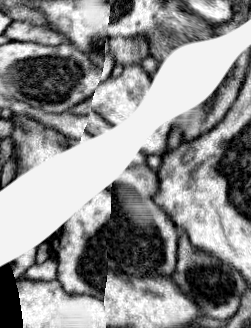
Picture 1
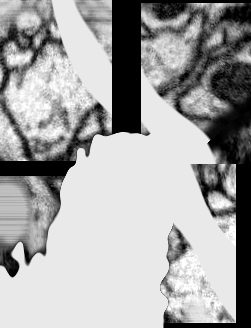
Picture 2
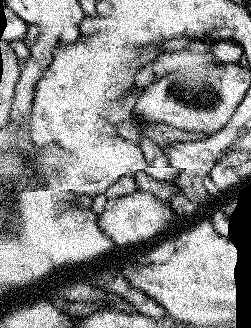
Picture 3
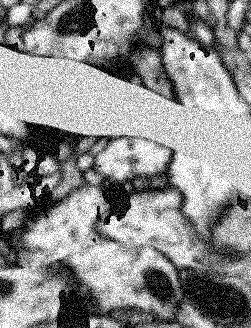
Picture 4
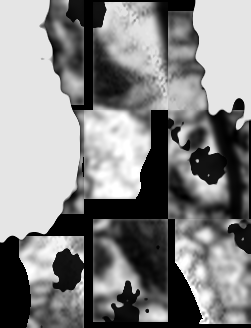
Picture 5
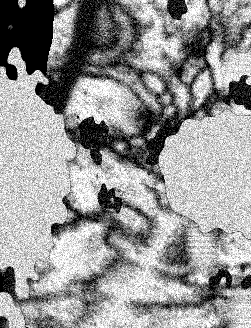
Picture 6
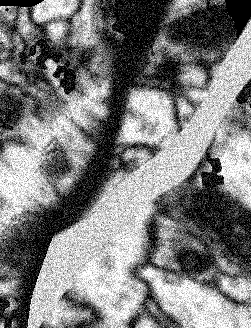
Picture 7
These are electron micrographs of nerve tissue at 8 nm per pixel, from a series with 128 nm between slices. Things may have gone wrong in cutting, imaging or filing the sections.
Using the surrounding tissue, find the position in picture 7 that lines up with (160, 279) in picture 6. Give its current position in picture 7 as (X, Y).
(64, 307)

